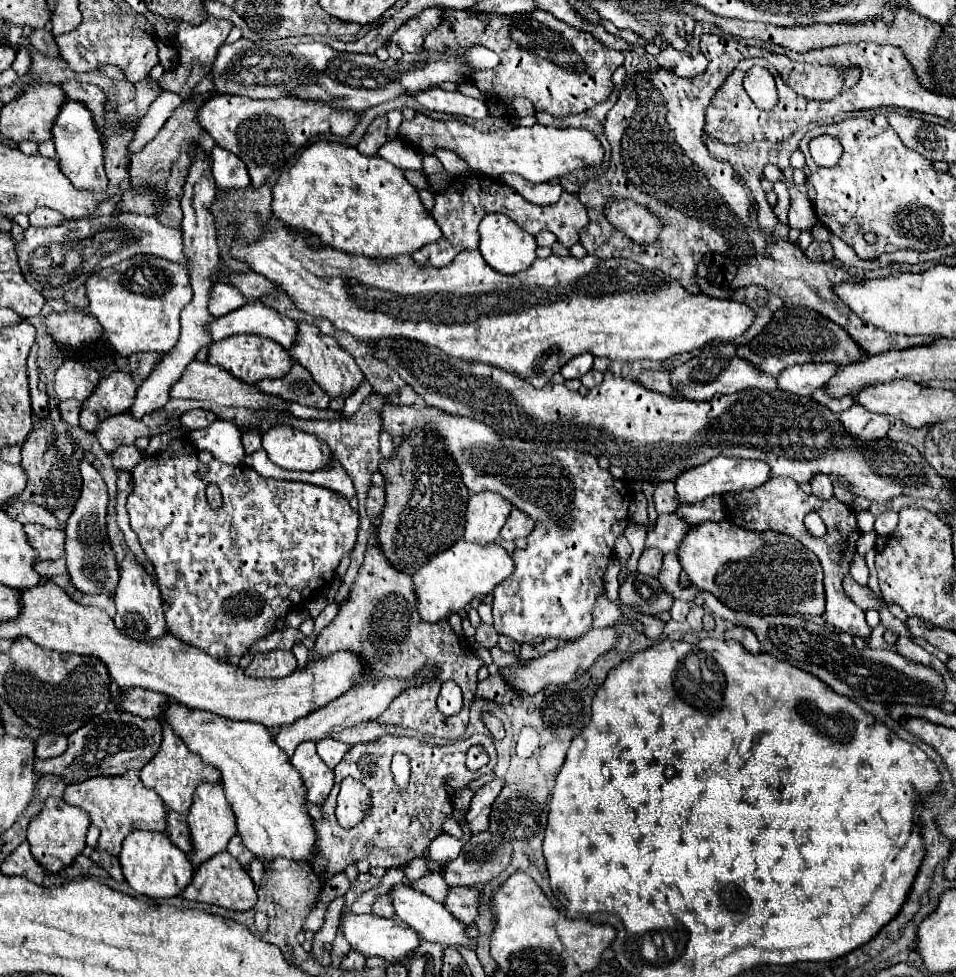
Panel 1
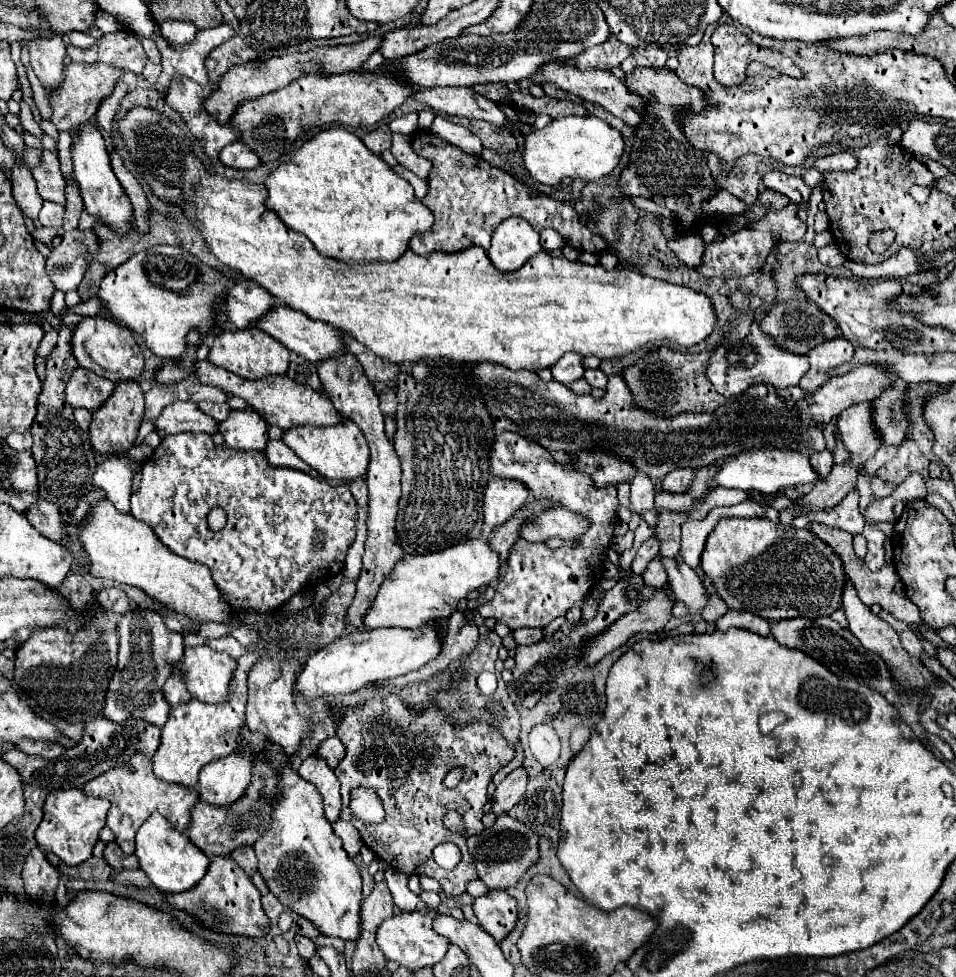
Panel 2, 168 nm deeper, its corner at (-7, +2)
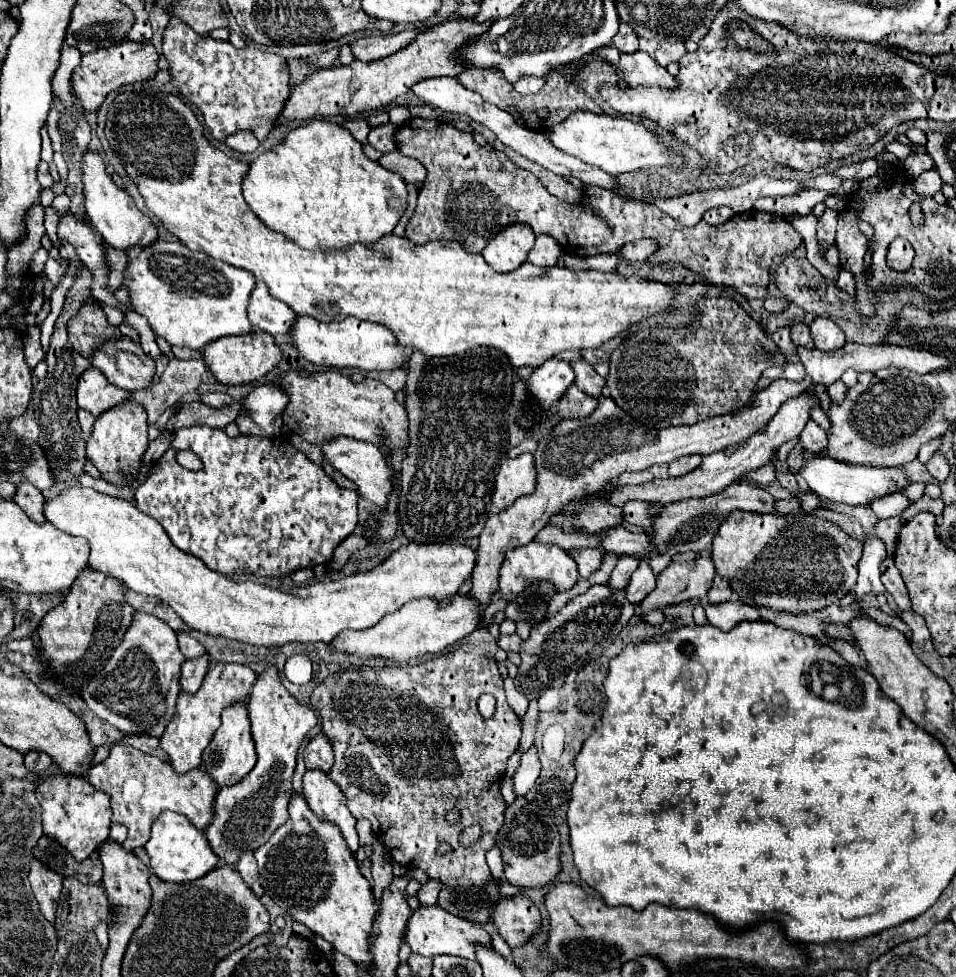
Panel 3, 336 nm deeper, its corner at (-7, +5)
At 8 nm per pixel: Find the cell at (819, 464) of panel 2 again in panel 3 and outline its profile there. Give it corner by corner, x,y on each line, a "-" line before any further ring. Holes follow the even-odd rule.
809,421
799,435
799,445
807,453
821,453
827,449
827,433
815,421

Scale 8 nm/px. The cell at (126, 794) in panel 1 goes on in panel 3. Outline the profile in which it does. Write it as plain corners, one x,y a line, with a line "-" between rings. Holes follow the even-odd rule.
115,745
107,757
107,761
91,767
87,771
87,779
95,789
109,793
111,809
113,809
113,823
121,823
129,829
123,847
133,851
143,847
149,839
149,829
153,819
169,809
175,813
185,815
197,829
205,829
213,817
213,797
217,793
217,785
205,773
203,767
193,769
191,773
177,775
169,763
161,761
159,757
145,755
139,749
131,749
125,745

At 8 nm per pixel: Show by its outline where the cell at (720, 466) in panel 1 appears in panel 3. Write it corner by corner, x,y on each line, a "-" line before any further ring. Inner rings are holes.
803,453
801,457
801,469
799,475
807,481
809,489
815,491
819,497
825,497
829,501
847,503
847,505
867,505
871,499
903,491
907,487
905,473
901,469
889,467
865,467
865,465
847,465
847,461
835,461
831,457
817,457
811,453

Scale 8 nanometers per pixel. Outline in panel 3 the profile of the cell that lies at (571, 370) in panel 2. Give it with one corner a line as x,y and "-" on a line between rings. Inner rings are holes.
547,359
527,379
527,389
535,397
535,401
545,411
549,411
573,381
575,381
575,373
567,361

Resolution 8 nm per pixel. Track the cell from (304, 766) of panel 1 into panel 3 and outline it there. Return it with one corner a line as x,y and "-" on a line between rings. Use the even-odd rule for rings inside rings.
321,769
307,771
303,777
303,797
317,817
333,821
341,829
351,851
359,849
355,817
345,805
343,791
339,789
339,785
335,785
335,781
331,781
327,773
323,773

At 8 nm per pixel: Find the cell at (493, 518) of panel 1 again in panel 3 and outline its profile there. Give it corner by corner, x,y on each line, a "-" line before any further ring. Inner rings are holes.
523,453
515,459
507,459
495,479
495,491
493,491
493,505
503,511
513,505
515,499
521,495
529,495
535,491
537,473
533,467
533,455

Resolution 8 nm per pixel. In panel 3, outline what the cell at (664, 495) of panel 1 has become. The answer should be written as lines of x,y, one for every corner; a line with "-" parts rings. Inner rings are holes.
701,455
681,457
681,459
673,461
673,463
669,463
669,477
681,477
681,475
693,471
699,463
701,463

